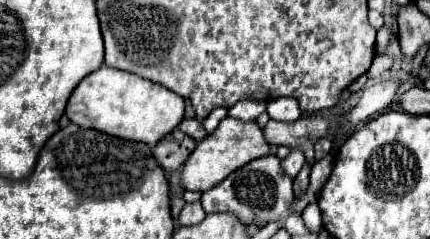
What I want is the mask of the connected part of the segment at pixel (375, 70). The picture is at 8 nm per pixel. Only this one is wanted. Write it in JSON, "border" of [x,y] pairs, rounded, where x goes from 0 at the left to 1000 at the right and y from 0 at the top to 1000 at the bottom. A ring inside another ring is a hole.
{"border":[[[879,226],[867,247],[860,289],[853,297],[858,331],[881,322],[893,297],[909,289],[916,247],[902,230]]]}

